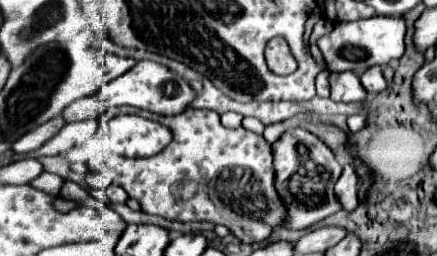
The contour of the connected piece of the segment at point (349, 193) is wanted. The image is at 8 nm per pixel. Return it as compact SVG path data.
M344 166L340 180L336 182L336 200L344 210L356 210L358 206L358 176L352 166Z

